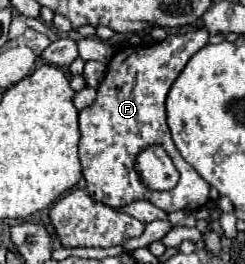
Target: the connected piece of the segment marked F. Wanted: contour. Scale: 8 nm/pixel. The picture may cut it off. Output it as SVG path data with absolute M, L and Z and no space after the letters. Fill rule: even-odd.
M198 29L186 35L168 35L160 43L126 47L114 55L108 65L104 81L96 89L96 99L90 107L78 113L80 145L78 157L86 179L88 195L110 207L124 207L128 203L146 199L158 209L172 213L180 209L194 211L210 201L210 185L188 165L176 151L166 125L166 95L188 63L188 59L208 43L208 31ZM152 145L164 147L180 173L180 181L172 191L150 191L138 171L134 171L136 155Z

